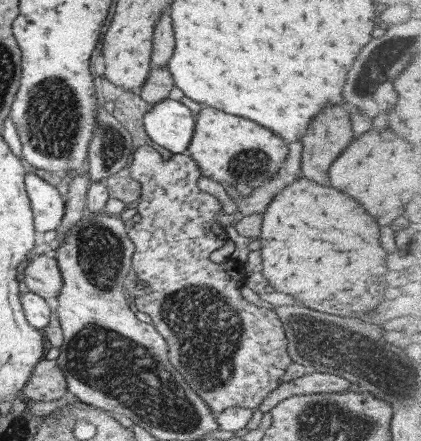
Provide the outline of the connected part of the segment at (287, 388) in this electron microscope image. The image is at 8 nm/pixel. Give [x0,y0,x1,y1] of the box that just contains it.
[257,373,350,413]

